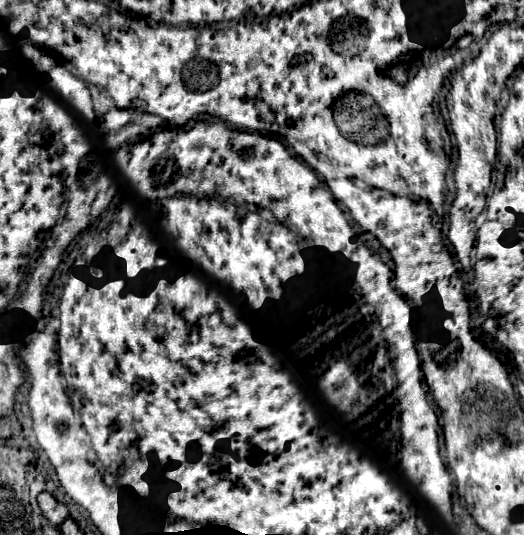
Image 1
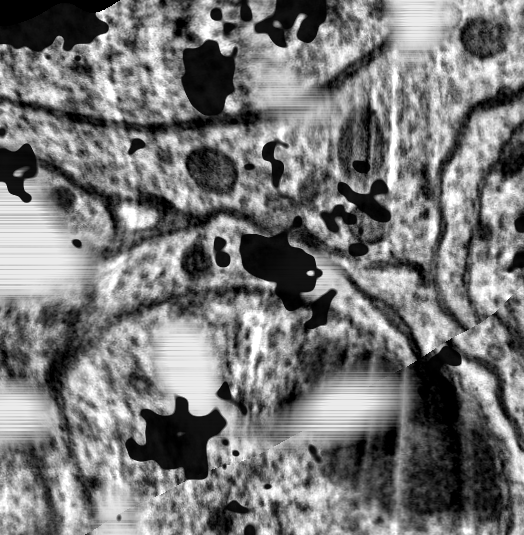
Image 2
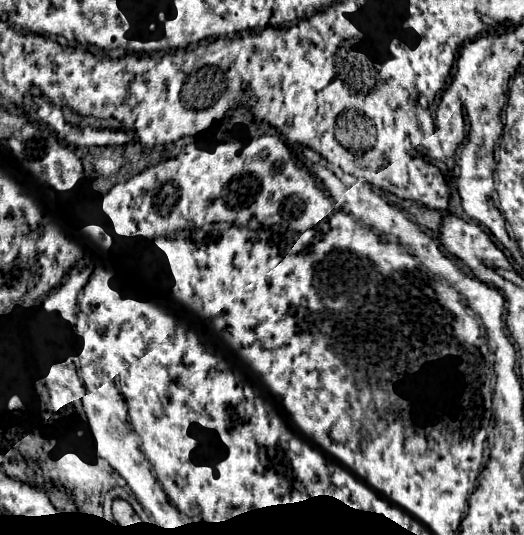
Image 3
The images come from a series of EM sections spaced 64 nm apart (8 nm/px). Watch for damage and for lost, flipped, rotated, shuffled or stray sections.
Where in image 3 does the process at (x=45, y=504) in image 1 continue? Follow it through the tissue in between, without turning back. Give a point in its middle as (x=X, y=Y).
(x=124, y=514)

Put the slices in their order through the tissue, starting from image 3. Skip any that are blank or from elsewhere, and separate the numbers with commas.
3, 2, 1

